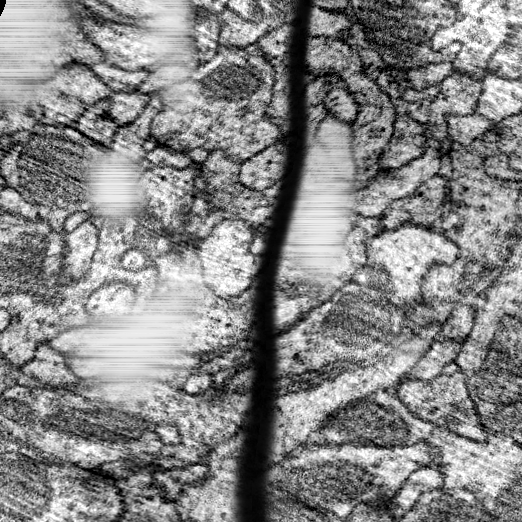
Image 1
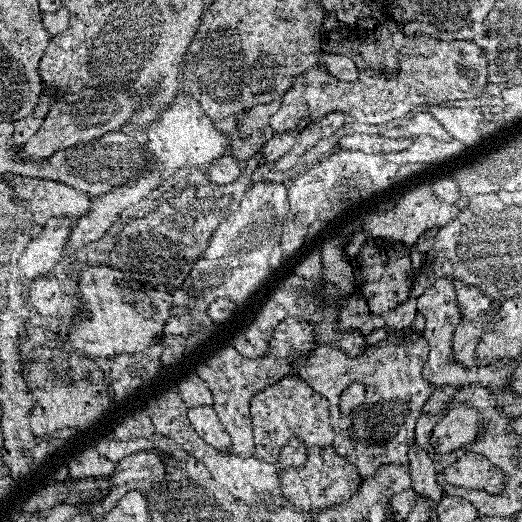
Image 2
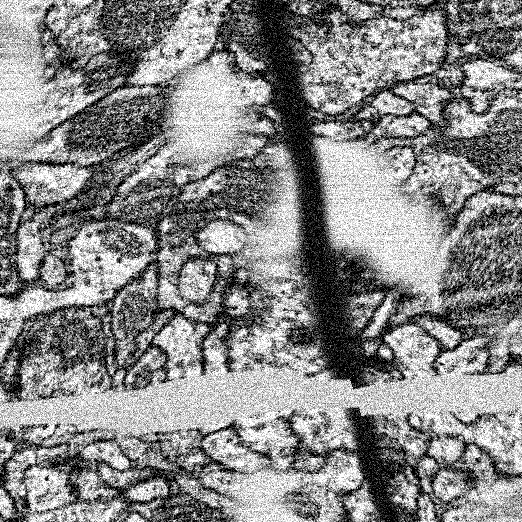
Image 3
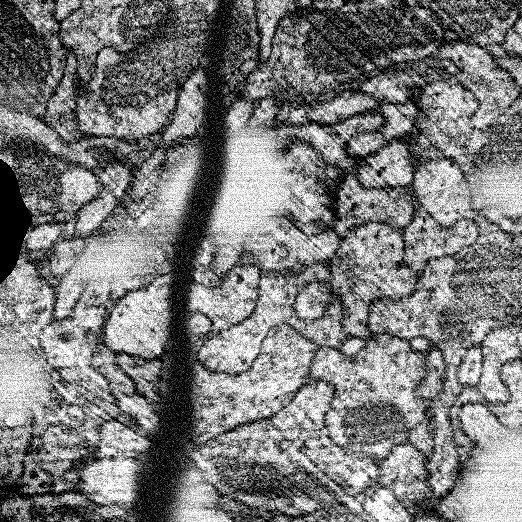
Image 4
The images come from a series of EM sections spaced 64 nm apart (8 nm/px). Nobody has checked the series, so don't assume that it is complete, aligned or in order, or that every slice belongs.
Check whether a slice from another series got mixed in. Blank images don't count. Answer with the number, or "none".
none

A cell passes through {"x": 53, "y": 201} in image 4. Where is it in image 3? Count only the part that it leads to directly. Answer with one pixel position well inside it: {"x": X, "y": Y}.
{"x": 47, "y": 185}

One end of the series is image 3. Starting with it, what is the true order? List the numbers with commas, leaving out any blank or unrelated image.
3, 2, 1, 4

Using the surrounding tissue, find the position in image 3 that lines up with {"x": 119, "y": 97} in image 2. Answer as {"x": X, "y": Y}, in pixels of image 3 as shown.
{"x": 139, "y": 50}

